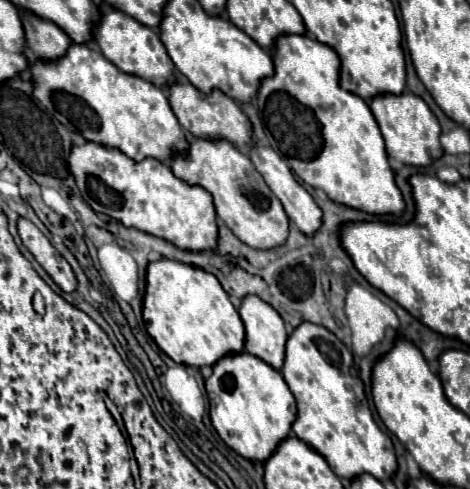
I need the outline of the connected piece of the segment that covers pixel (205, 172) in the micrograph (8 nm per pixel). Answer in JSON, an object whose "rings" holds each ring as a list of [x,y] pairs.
{"rings":[[[194,139],[190,141],[188,155],[178,153],[170,161],[170,169],[184,183],[204,187],[214,197],[218,217],[248,247],[268,251],[286,243],[288,233],[290,233],[288,231],[290,221],[282,203],[270,191],[262,175],[254,169],[248,155],[240,151],[236,145],[232,145],[230,141]]]}

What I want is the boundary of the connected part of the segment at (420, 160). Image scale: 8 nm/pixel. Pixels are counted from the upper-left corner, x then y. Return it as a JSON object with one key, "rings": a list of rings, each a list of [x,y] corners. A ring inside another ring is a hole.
{"rings":[[[378,95],[370,101],[370,109],[380,125],[382,137],[386,141],[386,151],[392,159],[404,163],[404,165],[416,165],[416,167],[430,167],[436,159],[444,155],[444,149],[440,145],[440,123],[434,117],[434,113],[428,109],[428,105],[412,95]]]}

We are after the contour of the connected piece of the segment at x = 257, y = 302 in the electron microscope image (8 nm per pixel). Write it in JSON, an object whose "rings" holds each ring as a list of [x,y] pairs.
{"rings":[[[256,295],[242,299],[238,313],[246,327],[246,353],[256,355],[272,369],[280,371],[284,365],[284,347],[288,341],[282,317]]]}

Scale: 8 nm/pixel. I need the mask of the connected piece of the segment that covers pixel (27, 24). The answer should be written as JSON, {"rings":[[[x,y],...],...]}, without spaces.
{"rings":[[[24,13],[22,17],[26,45],[34,57],[40,55],[40,59],[56,59],[56,55],[64,55],[64,51],[68,51],[72,41],[54,23],[44,21],[32,13]]]}

